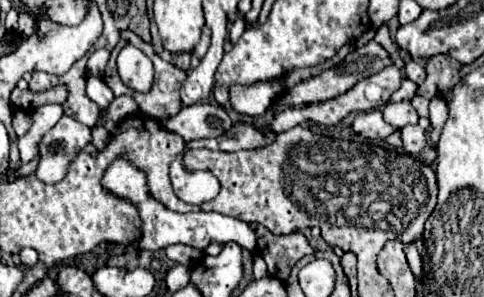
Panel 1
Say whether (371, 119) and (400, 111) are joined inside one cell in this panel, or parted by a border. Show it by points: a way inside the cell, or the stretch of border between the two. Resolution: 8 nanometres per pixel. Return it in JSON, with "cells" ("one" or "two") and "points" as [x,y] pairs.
{"cells":"two","points":[[380,108],[384,120],[388,124],[391,124],[394,128],[397,129]]}

